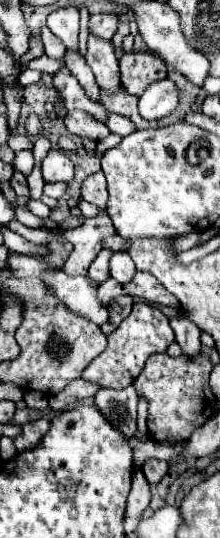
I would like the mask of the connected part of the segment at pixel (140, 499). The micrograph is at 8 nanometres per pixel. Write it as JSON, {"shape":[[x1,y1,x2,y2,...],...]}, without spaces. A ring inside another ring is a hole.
{"shape":[[137,467,133,471,133,487,131,493,127,497,127,517,141,517,143,511,149,507,151,501,151,491,149,491,149,483,143,477,143,471]]}

